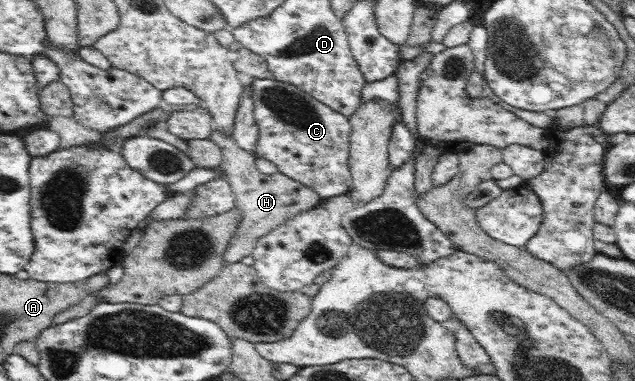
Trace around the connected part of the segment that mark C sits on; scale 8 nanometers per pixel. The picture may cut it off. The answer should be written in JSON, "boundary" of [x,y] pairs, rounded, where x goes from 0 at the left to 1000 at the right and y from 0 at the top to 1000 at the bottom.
{"boundary":[[[398,205],[394,213],[392,236],[395,239],[400,307],[406,331],[403,417],[428,425],[438,449],[491,493],[507,522],[543,517],[554,486],[554,457],[548,428],[553,328],[545,304],[526,291],[515,273],[494,260],[465,223],[430,205]]]}

